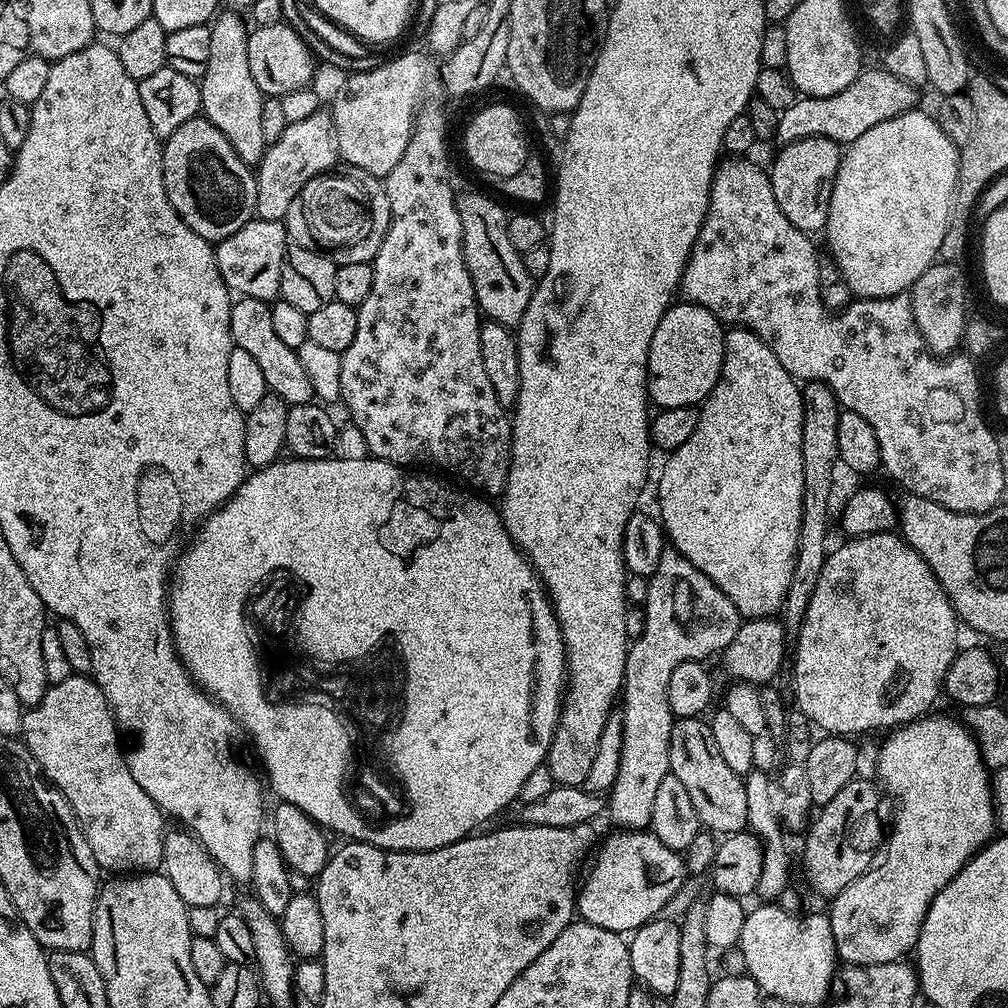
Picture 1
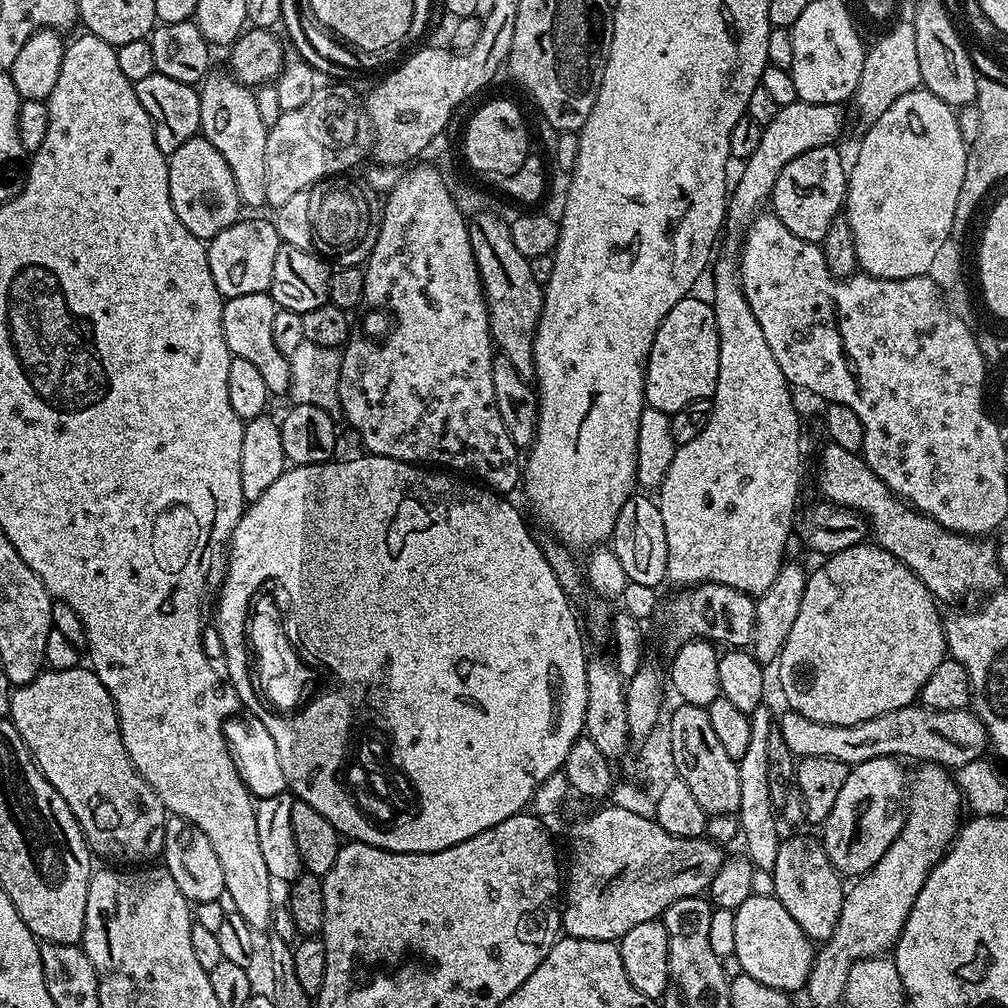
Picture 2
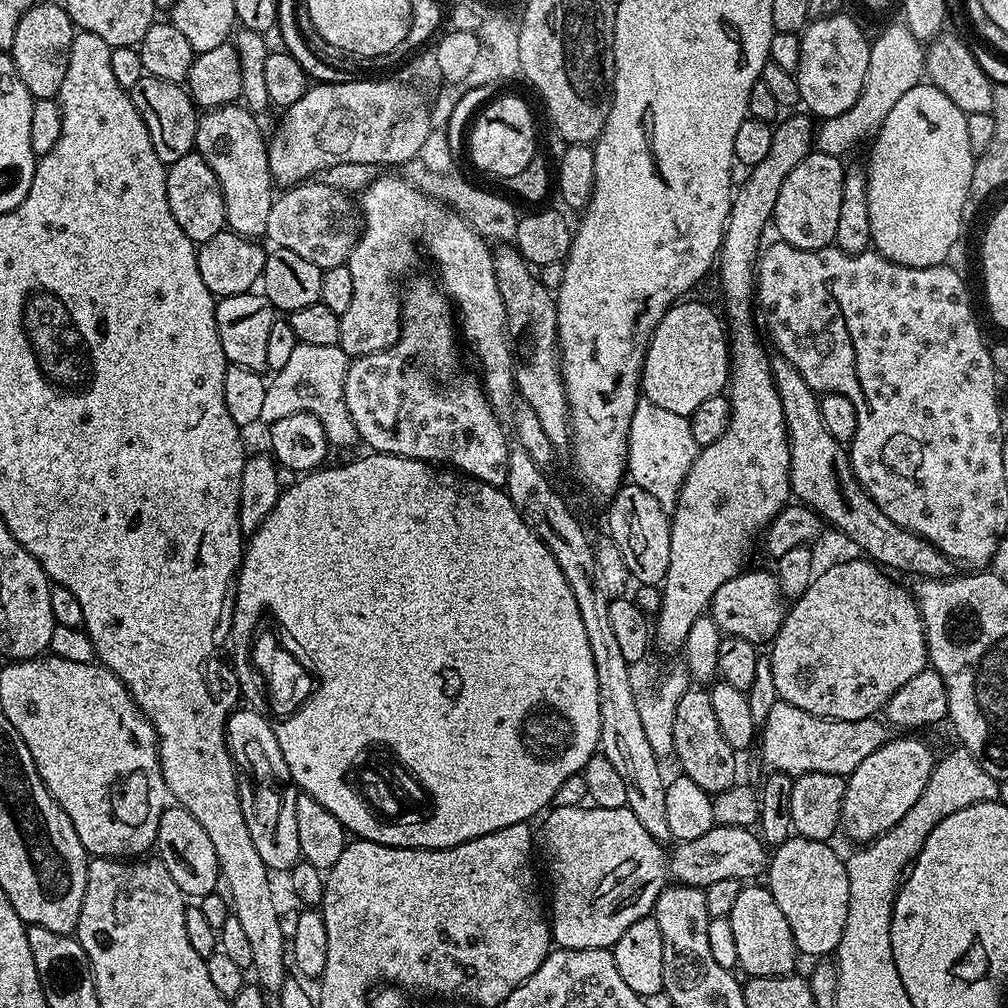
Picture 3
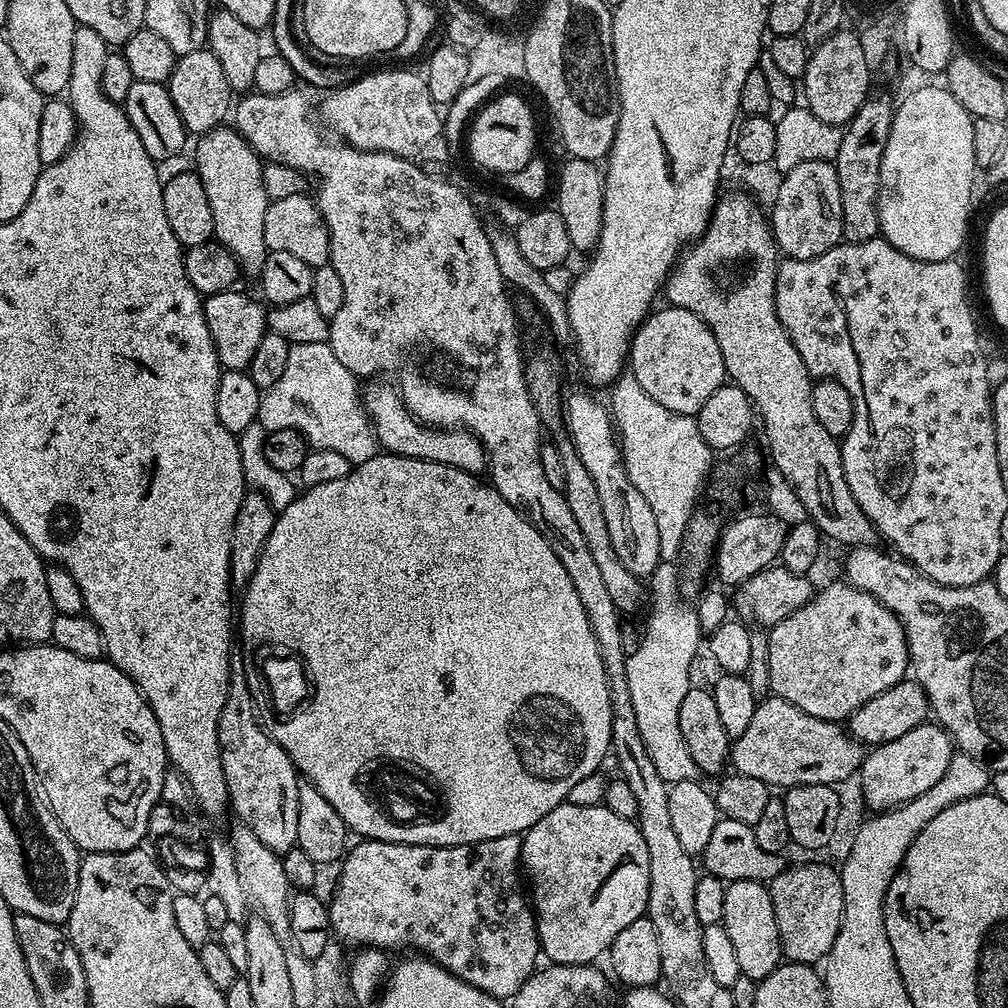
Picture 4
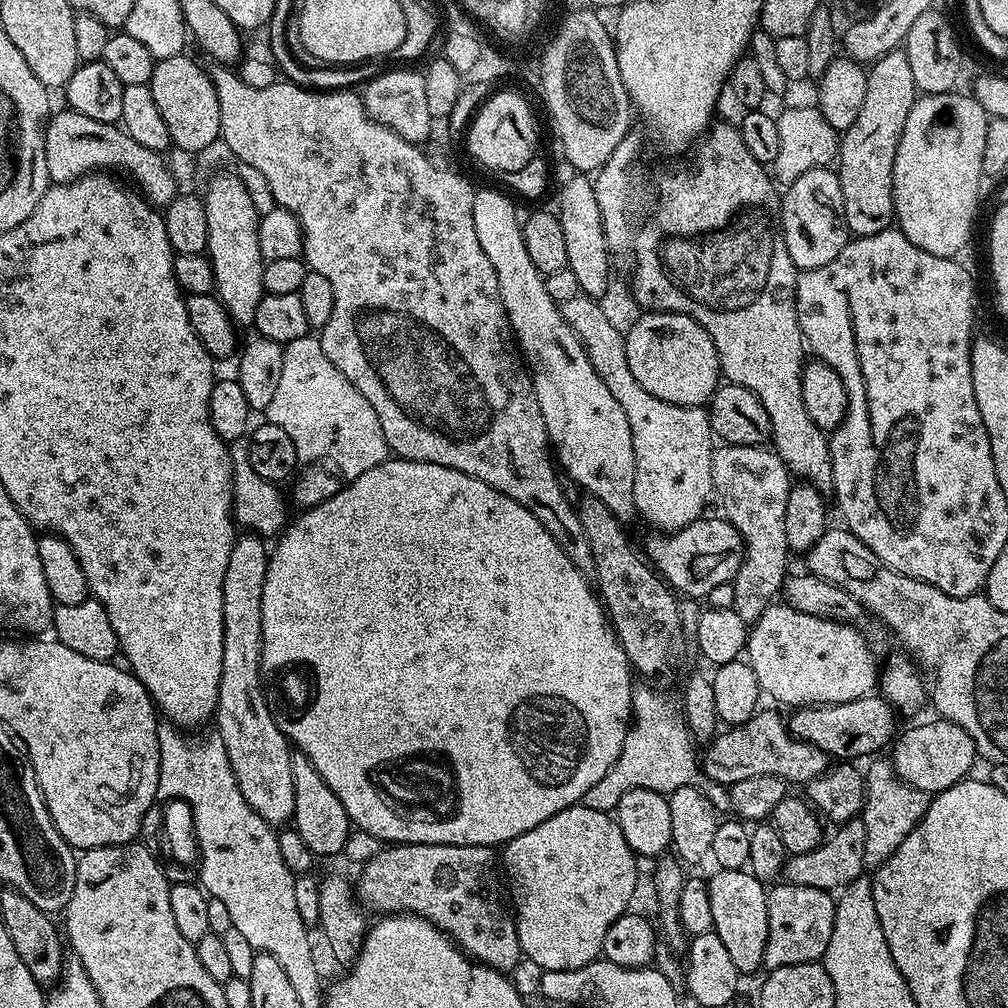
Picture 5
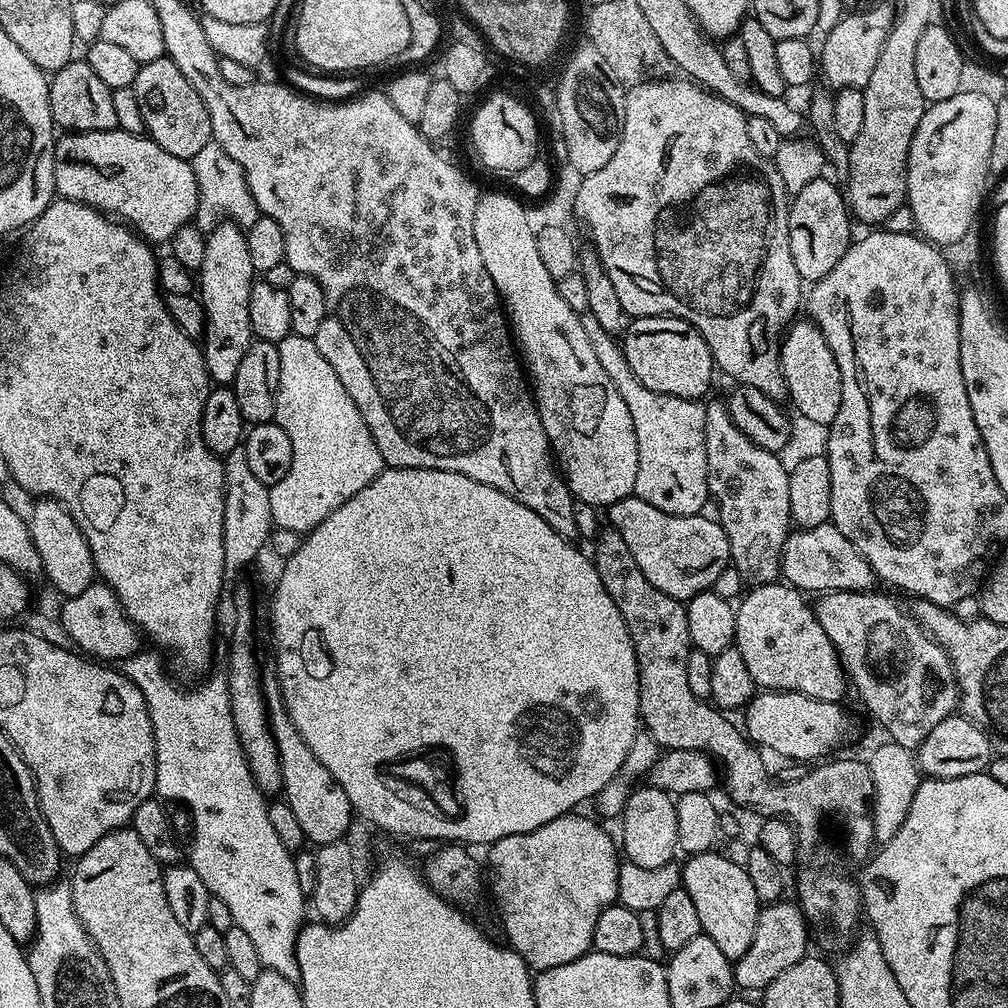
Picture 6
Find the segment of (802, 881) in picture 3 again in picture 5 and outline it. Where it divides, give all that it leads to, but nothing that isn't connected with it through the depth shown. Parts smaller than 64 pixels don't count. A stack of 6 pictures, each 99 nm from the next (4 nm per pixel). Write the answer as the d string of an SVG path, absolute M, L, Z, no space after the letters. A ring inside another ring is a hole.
M775 883L768 891L768 936L764 968L772 971L782 966L815 963L819 961L830 942L836 913L835 899L829 891ZM772 887L774 887L772 889Z

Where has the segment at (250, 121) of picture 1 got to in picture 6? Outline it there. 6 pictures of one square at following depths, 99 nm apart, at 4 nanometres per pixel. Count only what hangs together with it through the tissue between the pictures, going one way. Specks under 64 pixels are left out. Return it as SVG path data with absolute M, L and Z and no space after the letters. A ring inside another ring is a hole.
M221 222L214 231L207 233L206 258L202 258L202 266L198 269L198 297L204 305L204 316L207 320L202 337L204 365L213 385L231 385L234 374L238 374L242 357L246 355L246 350L250 350L254 339L250 326L250 290L257 276L254 262L250 262L250 246L245 229L239 224Z

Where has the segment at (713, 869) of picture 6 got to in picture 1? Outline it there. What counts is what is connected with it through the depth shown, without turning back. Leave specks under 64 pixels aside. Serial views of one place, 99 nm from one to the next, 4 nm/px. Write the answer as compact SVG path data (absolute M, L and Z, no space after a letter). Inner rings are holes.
M764 902L747 913L742 922L742 934L738 953L744 959L747 975L760 987L765 997L781 1000L790 1006L796 1004L823 1005L832 991L832 981L838 971L836 943L832 933L832 921L827 915L808 916L803 920L800 914L787 912L776 902Z

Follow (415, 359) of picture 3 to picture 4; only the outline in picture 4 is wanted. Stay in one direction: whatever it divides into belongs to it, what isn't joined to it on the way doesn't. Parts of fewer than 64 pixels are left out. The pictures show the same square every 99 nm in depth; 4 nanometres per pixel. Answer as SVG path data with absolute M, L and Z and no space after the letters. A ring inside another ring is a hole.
M368 382L365 383L368 385L363 385L362 403L368 422L372 425L372 433L376 436L376 443L385 453L394 456L409 456L419 460L433 460L473 474L485 471L486 453L483 444L475 434L459 426L441 428L420 423L404 405L404 400L400 397L395 383L376 383L380 382Z

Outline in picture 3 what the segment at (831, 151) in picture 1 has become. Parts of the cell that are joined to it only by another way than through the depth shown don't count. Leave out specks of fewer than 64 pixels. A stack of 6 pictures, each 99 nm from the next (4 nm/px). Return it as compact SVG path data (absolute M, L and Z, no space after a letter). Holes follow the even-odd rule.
M819 150L809 152L806 158L786 174L782 190L778 190L778 202L772 211L772 220L781 241L795 248L816 252L829 247L836 237L838 218L842 210L845 161Z

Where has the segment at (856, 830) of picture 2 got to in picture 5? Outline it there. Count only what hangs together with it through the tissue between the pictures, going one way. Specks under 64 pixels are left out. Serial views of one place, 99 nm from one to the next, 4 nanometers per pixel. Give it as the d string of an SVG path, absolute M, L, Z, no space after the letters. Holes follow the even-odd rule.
M943 718L935 719L928 720L925 724L916 724L904 733L901 731L890 748L890 763L896 769L897 776L905 780L910 788L929 794L946 790L965 779L971 773L968 771L971 770L972 763L977 763L978 760L974 742L970 734L962 730L962 726Z

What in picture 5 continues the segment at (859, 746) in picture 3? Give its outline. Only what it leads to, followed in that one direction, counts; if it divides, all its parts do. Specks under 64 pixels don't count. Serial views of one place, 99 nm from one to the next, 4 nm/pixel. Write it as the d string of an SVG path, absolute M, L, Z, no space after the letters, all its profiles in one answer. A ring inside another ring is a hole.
M758 710L745 724L737 724L721 731L712 737L708 748L702 752L702 769L705 775L709 776L714 782L722 783L727 786L742 781L744 778L753 778L754 775L774 775L787 781L789 785L807 785L809 780L816 776L822 776L830 767L830 758L818 746L814 746L805 740L799 740L792 735L789 725L776 712L764 712Z

